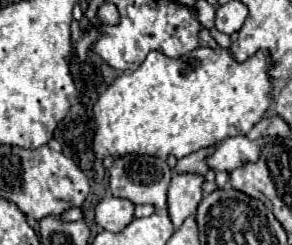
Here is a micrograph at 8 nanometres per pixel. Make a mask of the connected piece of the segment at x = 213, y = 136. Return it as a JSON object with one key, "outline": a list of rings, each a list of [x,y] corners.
{"outline":[[[197,46],[179,58],[169,58],[153,50],[135,72],[119,76],[95,102],[93,116],[97,120],[97,132],[93,150],[101,160],[125,154],[149,154],[159,158],[173,154],[175,158],[183,158],[201,148],[215,146],[227,136],[247,134],[271,106],[271,68],[273,60],[267,50],[259,50],[245,62],[237,62],[233,54],[221,46]]]}

